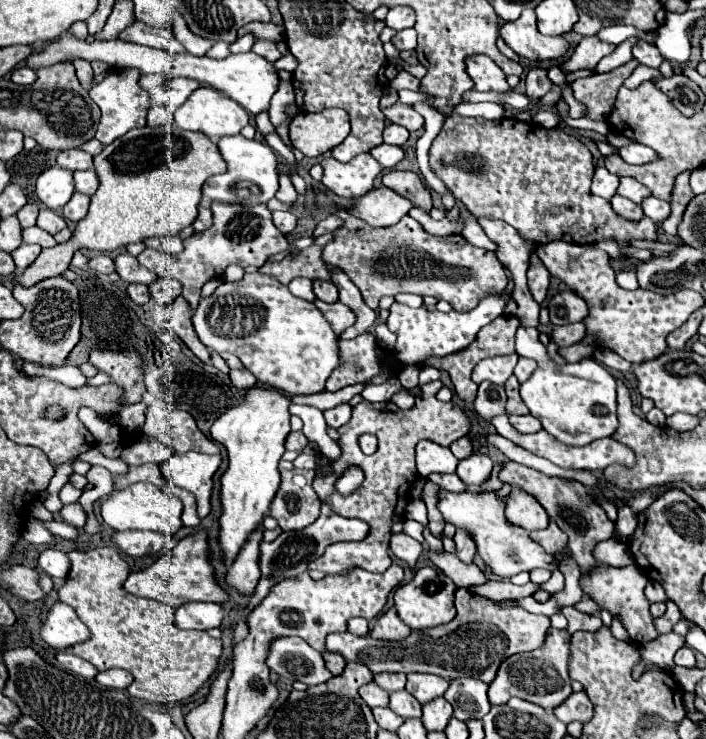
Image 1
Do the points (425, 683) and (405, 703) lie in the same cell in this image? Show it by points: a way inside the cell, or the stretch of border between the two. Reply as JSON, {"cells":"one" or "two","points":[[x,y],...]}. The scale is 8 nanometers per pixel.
{"cells":"two","points":[[405,689],[412,696],[414,696],[414,698],[418,700],[418,702],[422,705]]}

